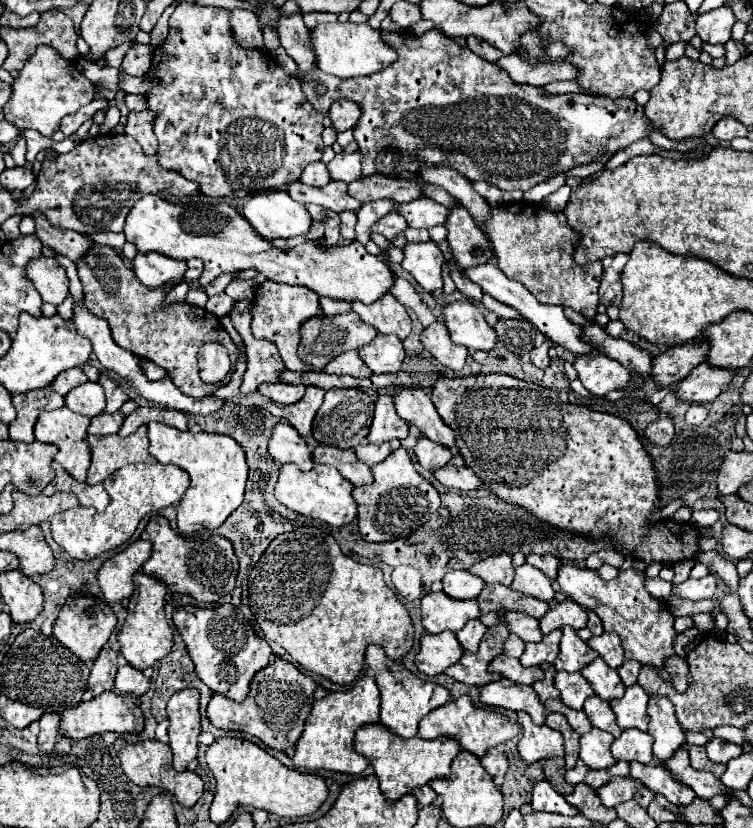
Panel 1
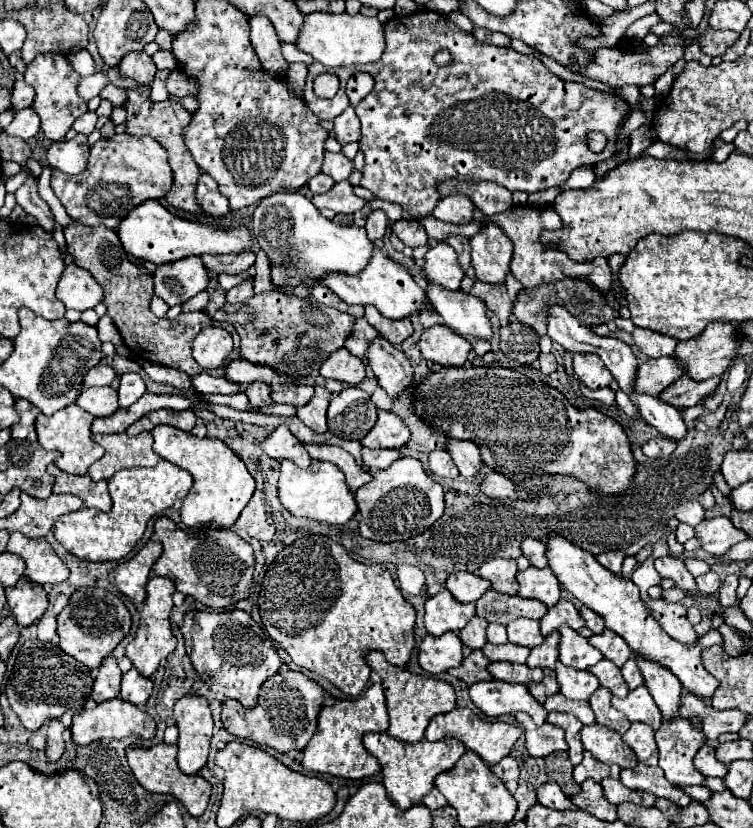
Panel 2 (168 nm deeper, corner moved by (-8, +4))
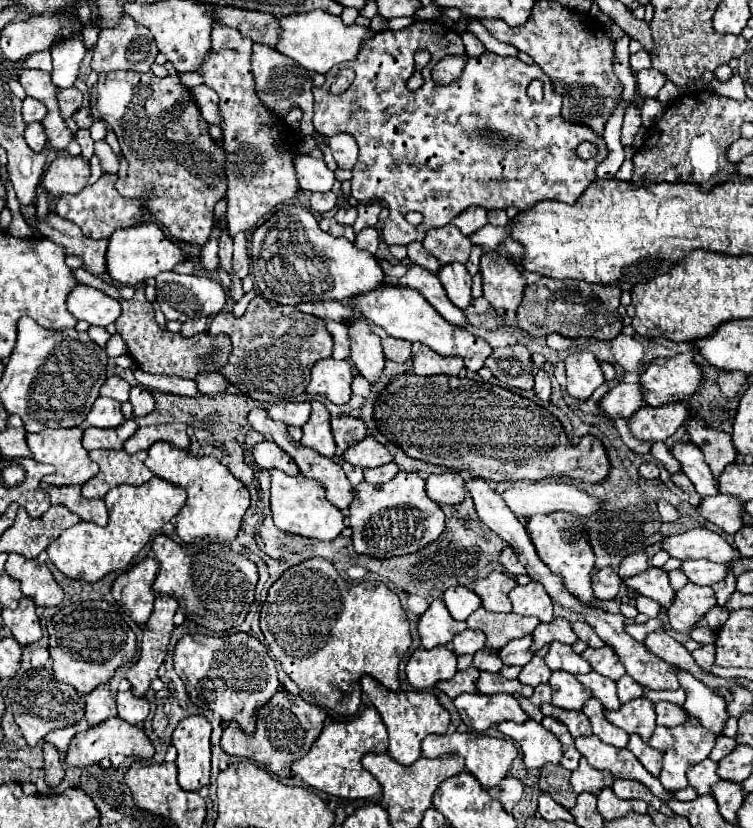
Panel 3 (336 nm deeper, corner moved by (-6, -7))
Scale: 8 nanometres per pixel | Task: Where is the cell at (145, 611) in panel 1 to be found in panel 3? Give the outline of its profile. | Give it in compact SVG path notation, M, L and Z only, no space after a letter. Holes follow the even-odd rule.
M158 595L154 601L154 611L144 625L144 639L140 645L138 661L126 669L126 677L134 689L136 697L144 697L150 689L152 679L158 675L160 665L166 659L170 635L174 629L174 613L178 609L178 601L170 595Z

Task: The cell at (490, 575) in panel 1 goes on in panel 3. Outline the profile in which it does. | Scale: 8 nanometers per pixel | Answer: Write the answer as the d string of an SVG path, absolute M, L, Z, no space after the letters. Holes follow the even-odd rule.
M492 571L486 579L474 583L474 591L482 599L482 607L494 613L510 613L510 589L516 587L516 579L508 577L502 571Z

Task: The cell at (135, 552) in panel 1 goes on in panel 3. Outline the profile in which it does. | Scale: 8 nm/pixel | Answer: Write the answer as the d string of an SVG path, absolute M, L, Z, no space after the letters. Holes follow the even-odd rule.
M152 557L142 559L128 571L120 573L112 585L112 595L120 607L130 611L130 619L144 625L152 613L154 593L152 583L158 573L158 561Z

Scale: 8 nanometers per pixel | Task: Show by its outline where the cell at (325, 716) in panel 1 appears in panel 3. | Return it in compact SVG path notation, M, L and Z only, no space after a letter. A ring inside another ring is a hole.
M368 705L348 721L326 723L308 755L292 763L292 773L300 775L306 785L324 793L344 799L370 799L380 793L380 783L362 767L360 759L364 753L386 753L386 749L388 731L384 727L384 721L380 713L372 705Z

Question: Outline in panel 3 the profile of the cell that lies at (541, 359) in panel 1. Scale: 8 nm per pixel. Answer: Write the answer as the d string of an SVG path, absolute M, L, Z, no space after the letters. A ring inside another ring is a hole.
M538 369L536 373L536 385L534 385L534 391L536 395L542 399L542 401L548 401L550 399L550 377L544 369Z

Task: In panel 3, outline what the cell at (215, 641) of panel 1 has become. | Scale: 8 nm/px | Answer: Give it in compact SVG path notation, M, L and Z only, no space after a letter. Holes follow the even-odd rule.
M242 631L220 637L180 637L174 649L174 669L184 681L192 703L214 711L222 721L236 721L246 733L254 733L256 711L280 689L274 659L256 637Z

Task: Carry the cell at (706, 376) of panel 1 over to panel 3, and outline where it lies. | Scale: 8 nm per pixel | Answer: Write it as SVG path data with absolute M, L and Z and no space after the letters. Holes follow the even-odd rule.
M670 403L662 407L644 405L630 417L630 429L642 441L666 441L688 417L688 403Z

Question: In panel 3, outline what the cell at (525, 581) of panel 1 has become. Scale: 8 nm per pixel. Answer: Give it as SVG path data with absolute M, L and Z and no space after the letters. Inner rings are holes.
M530 581L528 585L516 585L510 593L512 601L512 611L518 615L534 615L544 623L550 623L554 619L552 613L552 599L546 593L542 585L536 581Z

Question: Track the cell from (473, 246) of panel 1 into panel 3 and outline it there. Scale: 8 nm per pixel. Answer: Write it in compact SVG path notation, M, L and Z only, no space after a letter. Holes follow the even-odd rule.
M484 251L480 257L480 275L484 287L484 299L496 311L516 311L522 301L526 281L518 267L508 257L496 251Z

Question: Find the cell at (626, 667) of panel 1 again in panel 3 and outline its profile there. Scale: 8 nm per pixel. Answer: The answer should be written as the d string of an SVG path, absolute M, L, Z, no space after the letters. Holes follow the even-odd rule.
M624 675L622 679L618 679L618 697L620 697L622 703L628 703L632 699L642 697L642 693L644 693L642 687L634 679L630 679L628 675Z

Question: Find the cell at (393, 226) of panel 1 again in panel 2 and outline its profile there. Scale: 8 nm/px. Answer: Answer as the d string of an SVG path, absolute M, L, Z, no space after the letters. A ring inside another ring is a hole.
M394 222L392 232L410 248L426 246L428 244L428 234L422 226L422 222Z

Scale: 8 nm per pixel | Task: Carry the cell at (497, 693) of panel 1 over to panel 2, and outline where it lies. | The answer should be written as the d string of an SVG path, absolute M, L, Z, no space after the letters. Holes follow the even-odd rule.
M488 680L488 682L472 684L468 692L476 708L488 718L514 714L514 712L526 712L536 724L542 724L548 714L544 706L532 698L532 694L528 692L524 684Z

